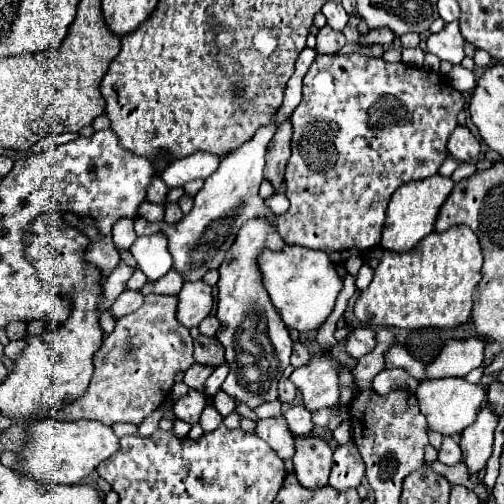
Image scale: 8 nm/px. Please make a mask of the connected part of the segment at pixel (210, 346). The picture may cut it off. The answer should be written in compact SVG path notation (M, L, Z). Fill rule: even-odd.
M199 335L195 339L195 359L203 365L221 365L225 361L223 345L217 341L217 337Z

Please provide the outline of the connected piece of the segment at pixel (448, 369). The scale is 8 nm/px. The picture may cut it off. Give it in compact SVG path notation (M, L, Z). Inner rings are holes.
M471 337L465 341L447 341L435 361L425 367L427 379L465 377L471 369L483 363L483 341Z

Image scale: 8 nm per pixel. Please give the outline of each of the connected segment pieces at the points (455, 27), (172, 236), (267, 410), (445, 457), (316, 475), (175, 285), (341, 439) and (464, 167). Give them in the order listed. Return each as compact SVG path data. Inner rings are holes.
M459 21L447 23L443 31L431 33L427 39L427 51L437 55L441 61L449 63L461 63L465 53L463 53L463 35L459 29Z
M273 113L271 121L267 125L261 125L251 137L251 141L245 141L239 149L233 153L227 153L221 157L221 163L213 175L205 179L203 189L195 195L195 205L189 215L185 215L177 225L161 223L147 223L145 219L135 219L135 233L137 235L151 235L155 231L163 231L169 237L169 251L173 255L173 267L183 273L185 281L199 281L207 271L217 269L227 255L227 249L231 249L235 241L235 233L241 229L241 225L253 217L267 217L271 223L275 223L275 215L265 207L263 199L259 197L259 185L263 181L263 167L265 167L265 151L267 143L273 139L277 125L275 125L277 113ZM221 219L233 219L229 229L223 229Z
M273 401L273 403L265 403L259 409L253 409L253 413L257 417L271 417L271 415L281 415L281 401Z
M443 437L443 443L439 447L439 457L437 461L441 461L443 465L457 465L459 463L459 457L461 457L461 449L459 449L459 443L455 437Z
M315 433L297 435L295 437L295 475L301 485L315 489L327 485L331 465L333 465L333 449L325 437Z
M171 269L159 281L147 283L141 289L141 293L145 293L145 295L149 295L149 293L157 293L157 295L177 295L181 287L183 287L183 277L179 277L179 273L175 273L175 269Z
M343 421L335 431L333 431L333 441L337 443L337 445L343 445L343 443L347 443L351 439L351 425L349 425L349 421Z
M461 163L461 165L455 169L455 173L451 175L451 179L453 179L455 183L459 183L459 181L463 181L465 177L471 177L475 171L477 171L477 169L475 169L475 163Z

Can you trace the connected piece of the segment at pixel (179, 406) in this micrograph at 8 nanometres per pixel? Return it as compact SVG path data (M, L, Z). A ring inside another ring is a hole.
M189 389L189 393L185 397L181 397L173 403L173 411L175 411L177 419L187 421L189 425L195 425L201 417L205 405L207 405L207 399L203 397L203 393L199 393L195 389Z

